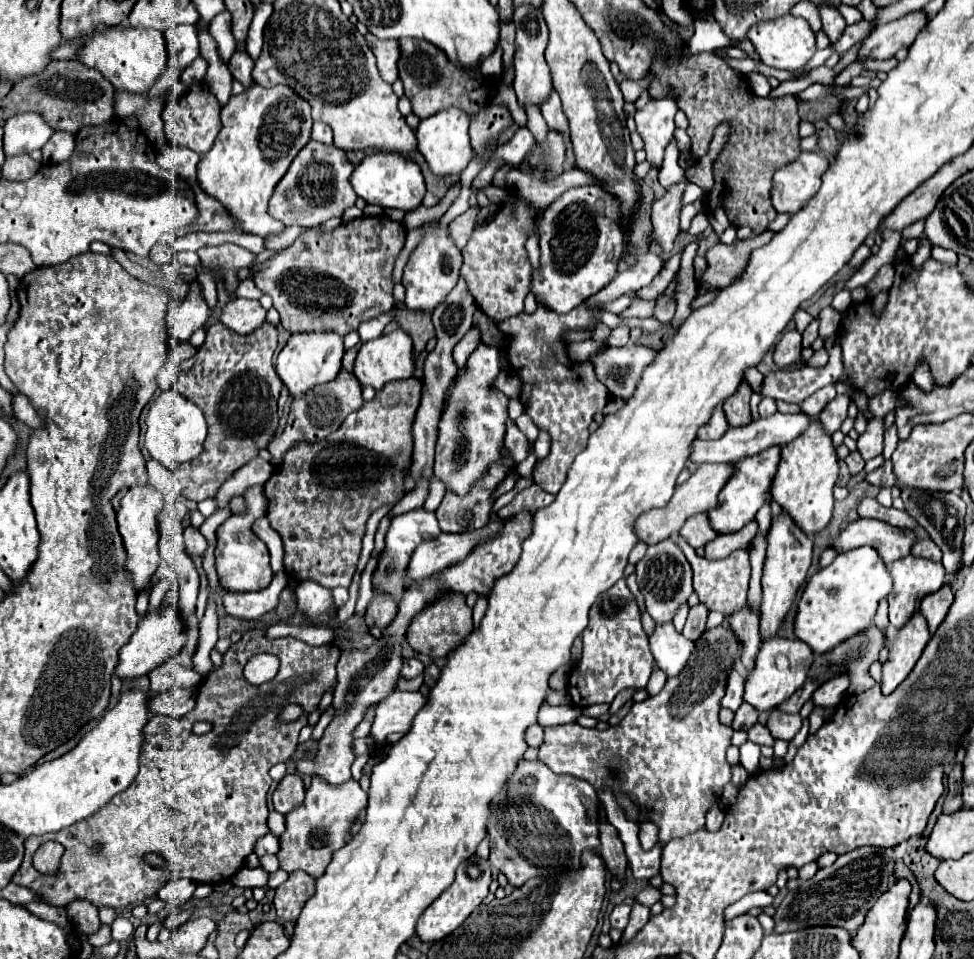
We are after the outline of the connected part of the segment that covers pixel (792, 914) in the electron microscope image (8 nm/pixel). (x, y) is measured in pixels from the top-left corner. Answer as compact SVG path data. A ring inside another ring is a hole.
M864 846L852 850L838 860L830 868L818 870L812 880L800 884L796 892L790 892L784 902L776 910L776 934L802 930L810 926L838 926L854 934L858 926L864 922L866 912L876 904L876 900L892 886L892 862L894 850L874 850L872 846Z

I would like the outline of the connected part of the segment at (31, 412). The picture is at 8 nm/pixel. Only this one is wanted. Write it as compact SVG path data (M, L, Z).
M16 394L12 406L14 406L14 414L18 416L18 420L22 420L26 426L30 426L30 428L34 428L34 430L40 428L40 426L44 426L44 420L38 416L36 408L28 402L26 396Z

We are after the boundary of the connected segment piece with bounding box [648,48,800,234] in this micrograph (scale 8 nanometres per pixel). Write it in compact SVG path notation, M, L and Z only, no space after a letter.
M682 48L672 54L656 54L650 66L650 96L658 98L670 90L678 94L678 106L688 116L688 136L692 138L692 152L698 160L708 152L716 126L720 122L732 124L728 144L714 162L716 184L708 194L708 208L718 208L722 200L728 220L734 226L750 226L754 234L760 234L776 218L776 210L770 206L772 174L800 156L800 118L794 96L780 100L758 98L744 84L744 78L722 58L712 52L686 56Z

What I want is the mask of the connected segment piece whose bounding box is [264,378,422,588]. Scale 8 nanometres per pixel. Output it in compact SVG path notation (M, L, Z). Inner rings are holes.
M416 378L394 380L376 392L374 400L364 402L360 410L352 412L344 424L328 434L322 442L296 442L284 456L282 464L266 482L268 520L284 542L284 568L292 580L314 580L324 588L350 586L352 574L362 548L362 536L368 516L382 504L396 504L404 494L402 468L412 462L412 422L422 398L422 384ZM398 394L398 404L390 406L388 396Z

